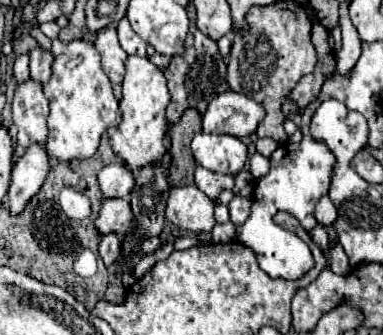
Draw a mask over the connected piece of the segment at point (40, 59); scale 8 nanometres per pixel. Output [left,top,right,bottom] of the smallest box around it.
[29,48,53,86]

